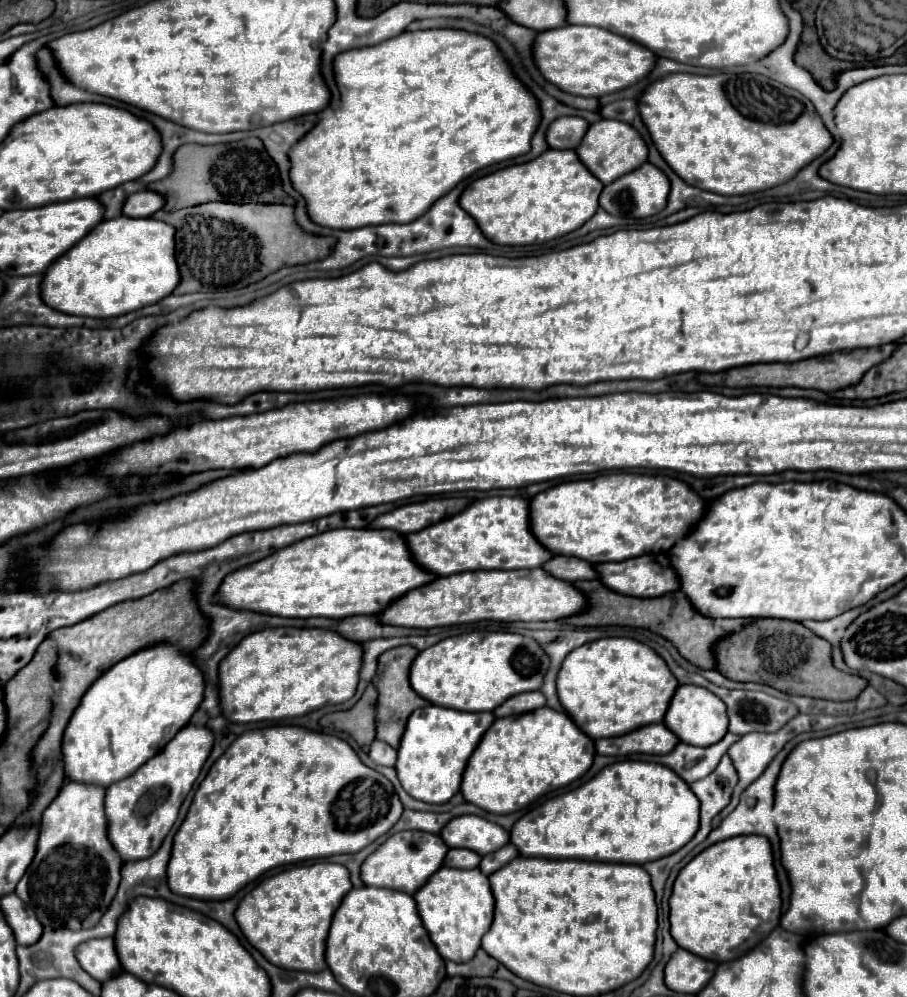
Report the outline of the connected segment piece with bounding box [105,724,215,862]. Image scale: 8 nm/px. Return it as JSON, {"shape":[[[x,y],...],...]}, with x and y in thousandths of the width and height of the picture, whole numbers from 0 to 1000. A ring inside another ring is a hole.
{"shape":[[[206,726],[173,758],[160,764],[149,776],[118,790],[116,816],[120,822],[120,839],[136,865],[158,863],[173,855],[195,822],[197,808],[202,806],[228,758],[233,756],[235,742],[235,734],[228,728]]]}

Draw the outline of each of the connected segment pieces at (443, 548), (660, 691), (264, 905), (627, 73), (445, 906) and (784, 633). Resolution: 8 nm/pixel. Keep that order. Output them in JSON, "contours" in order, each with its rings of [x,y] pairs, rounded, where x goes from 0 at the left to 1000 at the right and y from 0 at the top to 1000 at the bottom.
{"contours":[[[[546,497],[524,502],[519,510],[449,538],[460,566],[482,578],[513,572],[570,572],[599,568],[612,556],[594,546],[583,528],[583,499]]],[[[663,640],[634,650],[614,676],[614,696],[634,726],[654,742],[687,738],[709,726],[731,724],[749,684],[733,662],[698,640]]],[[[350,865],[343,869],[327,869],[314,873],[305,879],[290,883],[283,891],[279,891],[261,909],[259,923],[270,937],[270,941],[303,969],[319,971],[319,973],[338,973],[338,975],[354,975],[361,971],[358,967],[358,943],[367,923],[369,913],[374,911],[380,897],[387,893],[385,873],[376,867],[367,865]]],[[[658,26],[612,28],[612,32],[594,32],[588,44],[588,62],[596,76],[616,90],[634,96],[665,96],[687,90],[709,80],[722,66],[724,56],[711,46]]],[[[488,869],[484,875],[480,875],[480,879],[475,879],[475,883],[471,883],[471,887],[466,887],[466,891],[462,891],[462,895],[455,897],[455,901],[484,959],[497,965],[517,965],[528,953],[530,941],[544,925],[546,903],[537,879],[533,879],[528,871],[506,873]]],[[[848,620],[819,628],[815,634],[793,642],[786,650],[791,660],[791,672],[806,682],[848,686],[874,698],[894,698],[894,700],[907,700],[907,702],[943,702],[954,692],[956,682],[949,678],[940,678],[940,676],[932,676],[923,672],[916,662],[916,652],[918,648],[912,642],[903,640],[899,634],[894,634],[885,626],[872,624],[872,622],[848,622]]]]}

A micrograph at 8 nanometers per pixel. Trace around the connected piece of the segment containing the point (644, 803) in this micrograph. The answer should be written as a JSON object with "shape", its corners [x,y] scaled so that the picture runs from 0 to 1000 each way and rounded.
{"shape":[[[689,762],[665,770],[654,782],[641,790],[612,798],[601,806],[583,812],[563,830],[563,847],[572,857],[590,861],[641,861],[663,865],[691,865],[711,867],[727,863],[753,851],[771,832],[771,802],[760,786],[749,782],[740,770],[720,764]]]}

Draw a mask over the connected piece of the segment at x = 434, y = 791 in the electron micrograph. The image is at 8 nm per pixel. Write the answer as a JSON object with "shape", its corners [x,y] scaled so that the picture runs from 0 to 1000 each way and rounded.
{"shape":[[[477,706],[458,712],[451,718],[436,766],[447,794],[460,802],[469,802],[475,806],[493,804],[506,792],[513,766],[544,722],[544,714],[508,714]]]}

